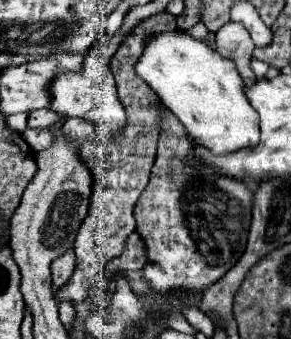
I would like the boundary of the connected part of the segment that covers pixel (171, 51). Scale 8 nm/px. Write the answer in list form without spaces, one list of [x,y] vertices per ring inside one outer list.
[[[174,29],[152,33],[144,43],[140,59],[136,61],[136,75],[144,79],[148,87],[160,97],[160,101],[180,119],[192,141],[196,139],[196,143],[208,147],[214,155],[224,155],[242,147],[254,147],[260,141],[260,117],[244,97],[244,81],[238,75],[236,65],[186,31]]]

